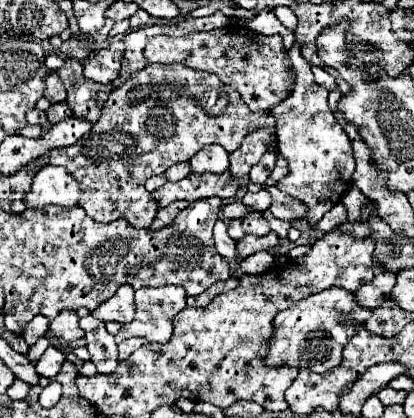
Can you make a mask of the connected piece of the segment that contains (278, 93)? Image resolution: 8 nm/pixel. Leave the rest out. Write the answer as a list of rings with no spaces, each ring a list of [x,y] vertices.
[[[215,29],[211,33],[189,33],[185,37],[153,37],[147,41],[149,63],[181,63],[191,69],[215,73],[225,85],[235,87],[251,111],[271,111],[291,95],[293,65],[287,61],[279,35],[251,35],[247,29]]]

